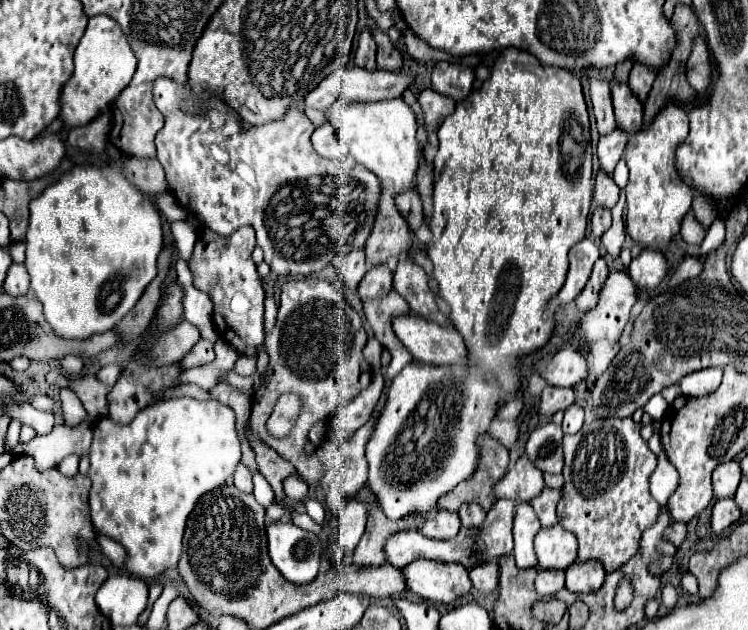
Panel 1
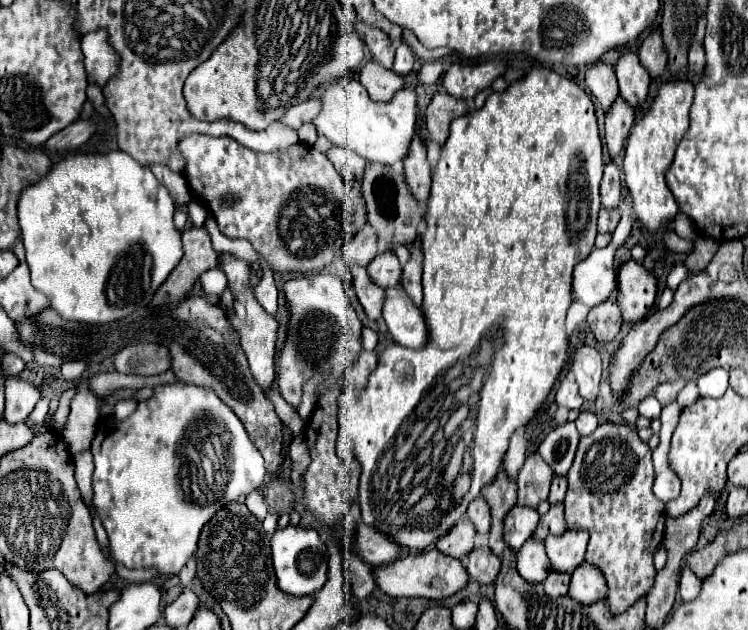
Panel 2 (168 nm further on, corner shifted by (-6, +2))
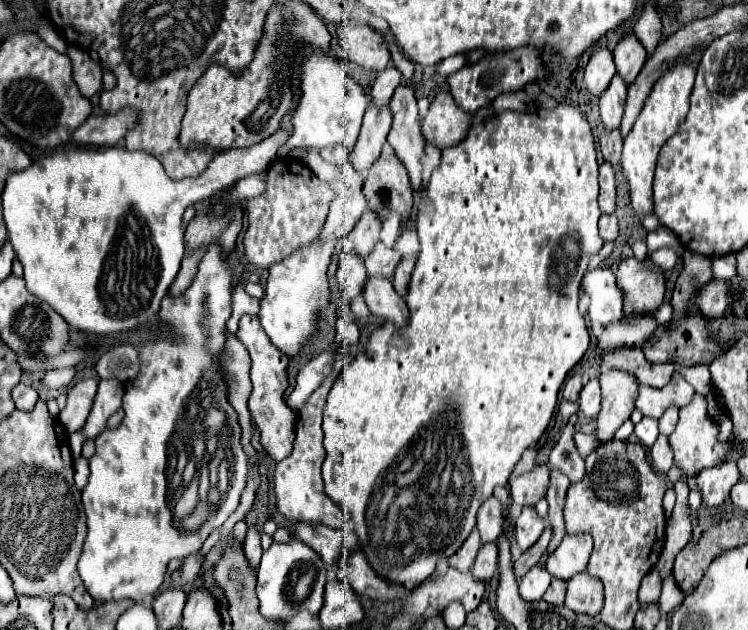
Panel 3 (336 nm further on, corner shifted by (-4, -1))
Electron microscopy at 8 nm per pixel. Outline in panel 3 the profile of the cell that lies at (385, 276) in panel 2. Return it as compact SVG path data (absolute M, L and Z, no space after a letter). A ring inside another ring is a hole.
M378 242L374 250L364 258L364 262L366 262L366 270L370 276L392 278L400 262L400 254L394 248L386 248L382 242Z

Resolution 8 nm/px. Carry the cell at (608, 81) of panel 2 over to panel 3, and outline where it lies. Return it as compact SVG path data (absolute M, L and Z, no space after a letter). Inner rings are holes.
M598 48L592 54L584 72L584 82L586 82L588 92L594 96L600 96L610 84L614 74L616 74L616 66L612 60L612 52L608 48Z

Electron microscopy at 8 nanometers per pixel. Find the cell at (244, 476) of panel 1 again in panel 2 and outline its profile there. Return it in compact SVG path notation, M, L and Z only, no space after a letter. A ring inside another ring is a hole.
M256 489L254 493L250 493L250 495L246 495L246 505L248 505L248 509L262 521L264 517L266 517L266 503L264 503L264 497L262 497L262 493Z

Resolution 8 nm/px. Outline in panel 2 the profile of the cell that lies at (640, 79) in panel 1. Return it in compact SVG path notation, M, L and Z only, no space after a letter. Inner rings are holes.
M654 29L642 41L642 45L638 49L638 57L640 57L640 63L650 73L652 79L656 79L656 77L660 77L664 73L664 69L666 69L666 51L664 51L662 37L660 37L658 29Z

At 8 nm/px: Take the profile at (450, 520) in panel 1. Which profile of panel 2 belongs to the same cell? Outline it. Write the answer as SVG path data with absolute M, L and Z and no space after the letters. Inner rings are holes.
M460 519L444 537L440 537L440 541L436 541L436 549L458 559L474 549L474 533L476 529L470 519Z

